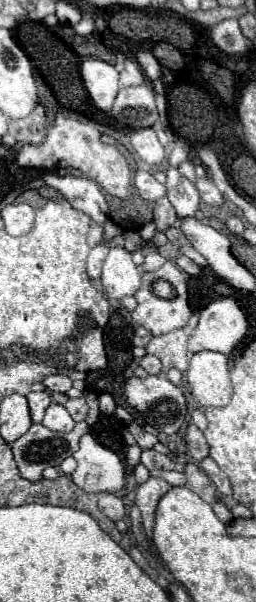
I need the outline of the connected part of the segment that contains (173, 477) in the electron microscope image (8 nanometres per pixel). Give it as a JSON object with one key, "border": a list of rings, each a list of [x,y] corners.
{"border":[[[155,469],[154,472],[152,472],[152,476],[164,478],[164,480],[166,480],[169,484],[173,486],[182,486],[182,484],[186,484],[186,476],[184,476],[184,473],[180,473],[177,471]]]}

